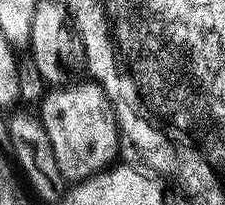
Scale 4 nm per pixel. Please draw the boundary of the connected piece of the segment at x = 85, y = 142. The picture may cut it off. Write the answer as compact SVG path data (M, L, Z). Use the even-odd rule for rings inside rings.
M97 81L89 82L58 87L42 99L40 118L48 133L48 141L52 141L52 153L56 153L60 176L63 180L67 179L70 185L81 183L83 179L90 179L107 170L118 155L118 117L106 90Z

